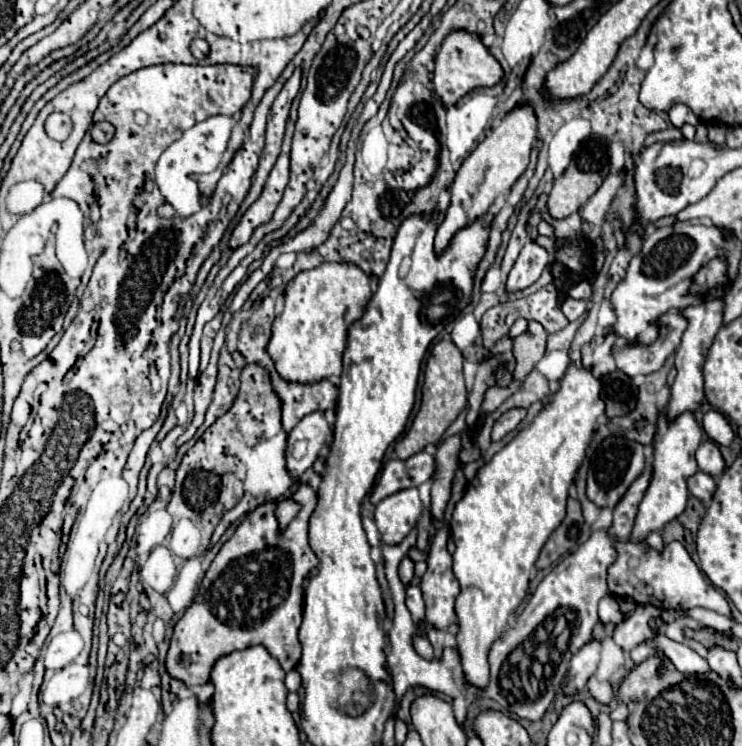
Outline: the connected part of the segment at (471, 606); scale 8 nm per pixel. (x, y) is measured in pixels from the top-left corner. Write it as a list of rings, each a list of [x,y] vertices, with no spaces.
[[[571,362],[565,378],[561,380],[561,388],[551,396],[549,406],[541,410],[541,414],[531,422],[527,430],[521,430],[507,446],[503,446],[503,450],[499,450],[491,458],[491,462],[487,462],[479,470],[473,486],[469,482],[465,496],[455,506],[457,522],[455,512],[451,518],[451,528],[457,544],[457,550],[453,552],[453,572],[461,584],[461,592],[455,602],[455,614],[459,624],[459,632],[455,636],[455,650],[461,660],[463,678],[469,686],[485,688],[489,684],[489,648],[505,632],[509,614],[515,612],[517,606],[523,602],[535,560],[549,534],[565,518],[569,484],[573,482],[577,468],[585,458],[585,450],[593,436],[595,420],[605,412],[599,390],[601,382],[591,374],[591,370],[585,370],[579,362]]]

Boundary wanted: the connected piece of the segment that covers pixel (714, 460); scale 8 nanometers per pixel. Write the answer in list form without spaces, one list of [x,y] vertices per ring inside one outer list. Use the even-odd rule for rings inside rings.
[[[713,440],[701,442],[701,446],[695,452],[695,460],[701,472],[711,474],[713,478],[719,478],[725,472],[725,460]]]

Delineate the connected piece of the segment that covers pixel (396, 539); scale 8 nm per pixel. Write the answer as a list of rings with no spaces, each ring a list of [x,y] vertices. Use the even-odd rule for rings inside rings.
[[[417,488],[399,490],[383,498],[375,508],[375,524],[385,544],[399,544],[417,524],[423,510]]]

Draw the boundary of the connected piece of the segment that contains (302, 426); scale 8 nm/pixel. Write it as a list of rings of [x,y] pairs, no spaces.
[[[323,412],[307,414],[287,438],[287,468],[297,480],[317,458],[319,450],[325,446],[325,438],[331,426]]]

